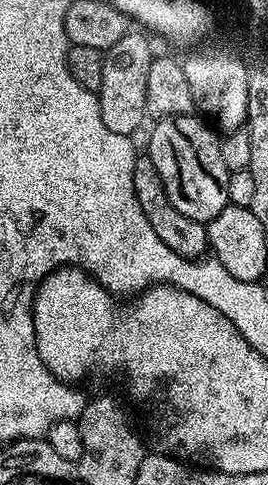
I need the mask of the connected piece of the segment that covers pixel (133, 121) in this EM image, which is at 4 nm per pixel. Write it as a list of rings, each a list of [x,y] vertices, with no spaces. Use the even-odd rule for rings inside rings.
[[[129,31],[113,47],[103,53],[103,62],[105,63],[105,72],[101,79],[101,87],[97,94],[99,106],[101,107],[101,119],[109,131],[117,131],[117,135],[131,137],[143,125],[143,120],[148,120],[147,100],[145,99],[145,83],[149,80],[149,63],[153,56],[151,45],[147,42],[148,34],[143,31]]]

